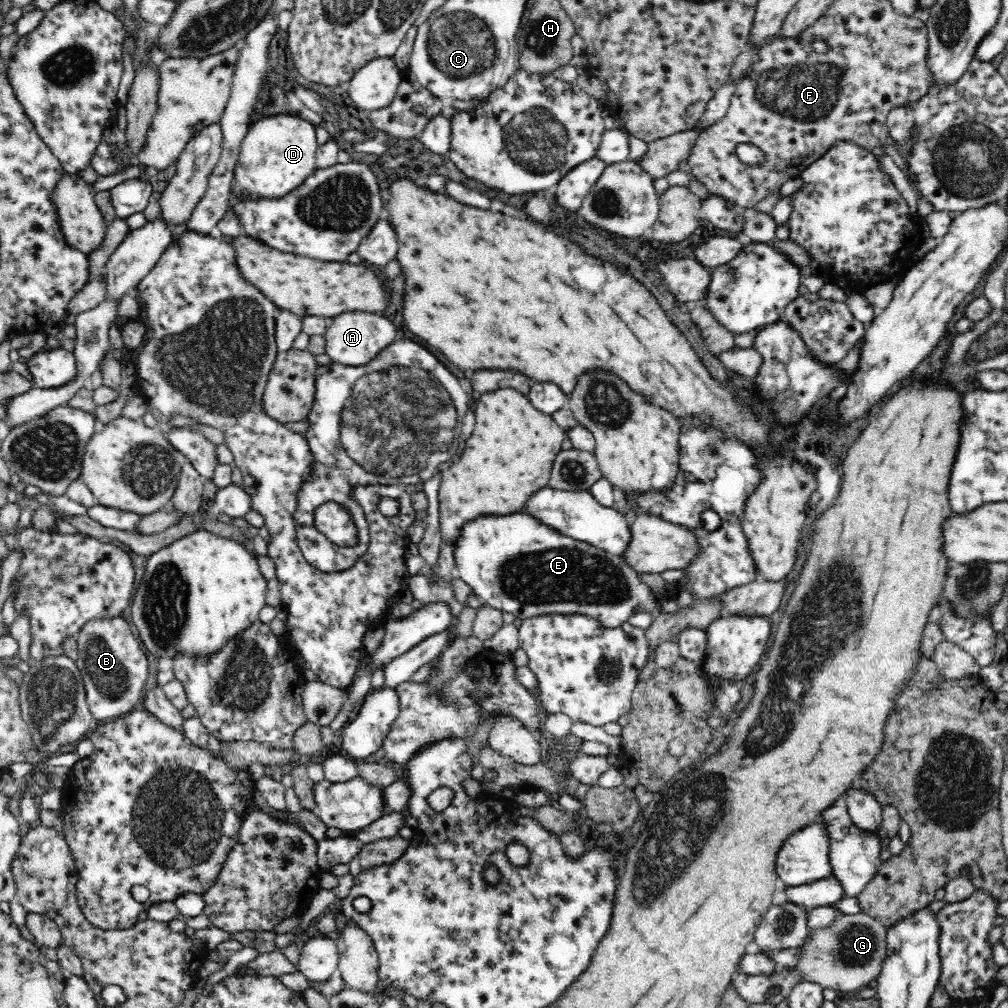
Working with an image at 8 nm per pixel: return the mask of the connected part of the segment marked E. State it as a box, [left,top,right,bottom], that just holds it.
[454,514,664,628]

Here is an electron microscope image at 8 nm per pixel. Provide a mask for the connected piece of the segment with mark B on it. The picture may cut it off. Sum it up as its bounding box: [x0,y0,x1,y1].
[77,616,148,720]

